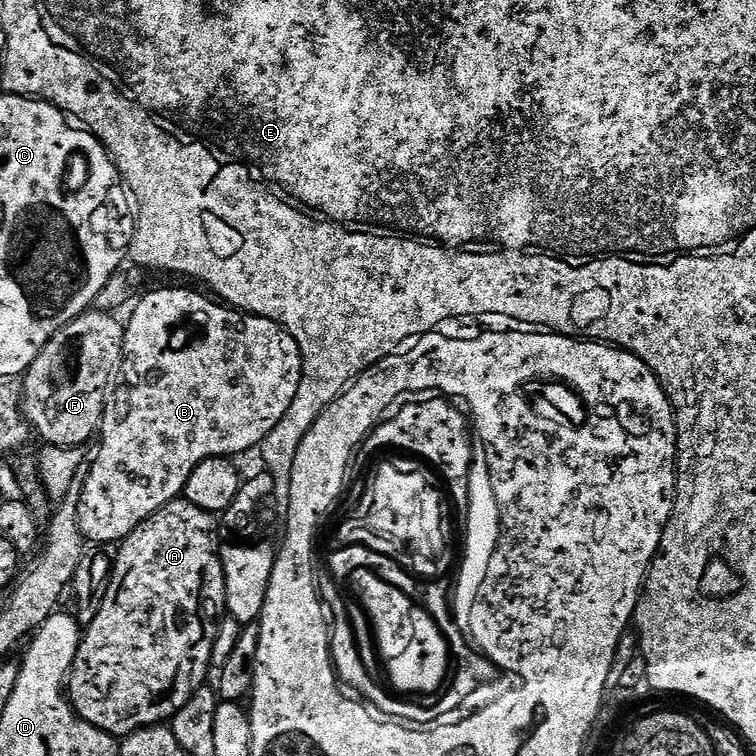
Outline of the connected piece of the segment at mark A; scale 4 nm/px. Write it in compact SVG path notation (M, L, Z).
M177 498L143 520L136 529L125 538L119 545L119 552L115 564L112 568L111 580L108 581L108 589L105 592L104 600L101 601L101 608L97 612L97 617L83 629L80 637L80 648L76 652L76 657L72 663L72 671L69 672L66 681L66 695L72 702L72 707L76 713L86 722L93 724L98 730L108 732L111 736L123 738L137 732L139 728L151 728L163 725L171 721L172 717L190 702L193 694L202 687L205 687L204 680L212 668L211 654L214 650L217 629L221 619L225 615L226 605L224 603L224 567L220 561L218 551L218 520L215 515L198 506L194 506L189 500Z

